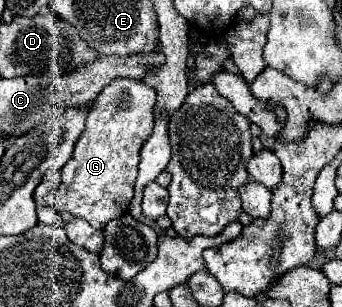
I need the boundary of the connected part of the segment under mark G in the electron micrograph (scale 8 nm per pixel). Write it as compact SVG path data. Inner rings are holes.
M115 79L93 101L85 129L75 143L71 159L63 167L63 183L45 199L47 205L83 217L91 227L103 229L111 219L129 211L137 177L139 151L153 131L155 89L135 79Z

